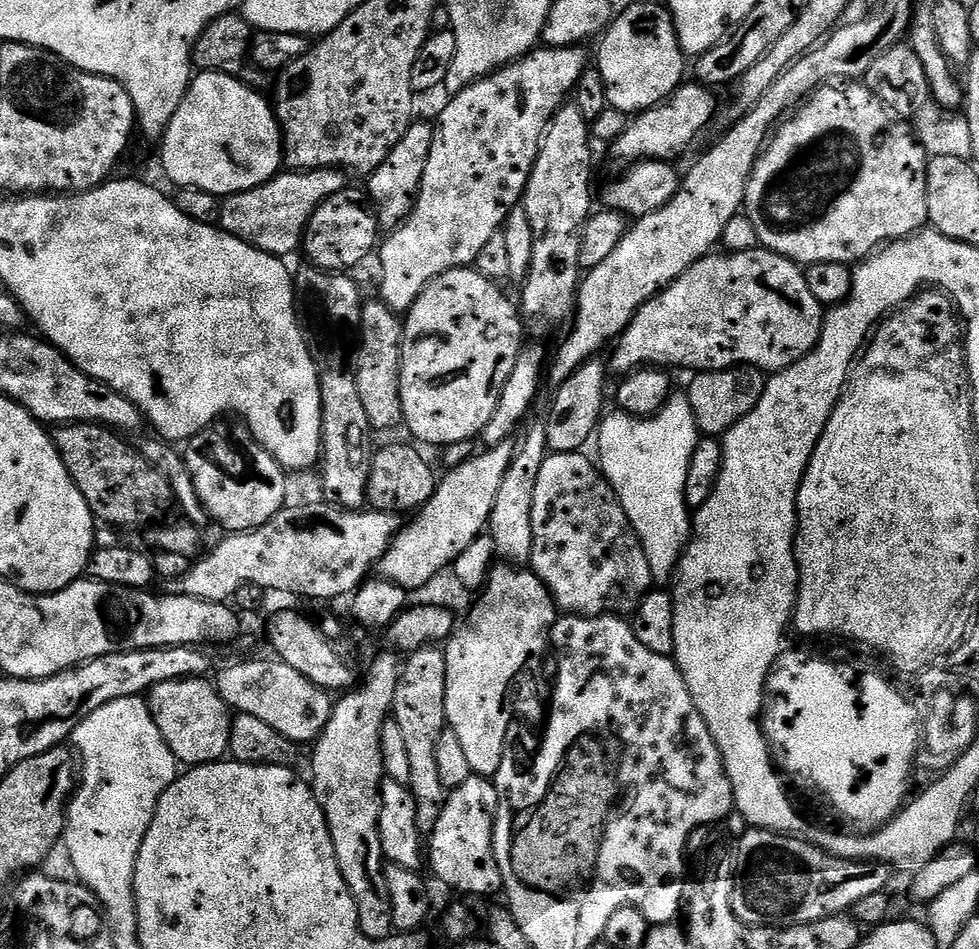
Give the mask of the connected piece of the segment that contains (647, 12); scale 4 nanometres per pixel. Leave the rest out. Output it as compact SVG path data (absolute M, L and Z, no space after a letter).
M663 3L632 4L617 15L599 37L600 53L594 56L595 67L606 82L608 106L629 114L639 114L669 100L685 83L684 60L672 13Z

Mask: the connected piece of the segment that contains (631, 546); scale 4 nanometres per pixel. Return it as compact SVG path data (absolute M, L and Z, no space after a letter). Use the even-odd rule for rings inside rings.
M583 451L579 452L553 452L542 462L542 470L538 470L538 478L534 486L534 506L532 507L532 558L531 571L548 587L552 595L552 603L561 613L573 616L607 616L609 614L624 614L624 611L635 609L640 601L649 594L654 584L654 577L650 570L650 562L646 562L646 553L641 546L632 524L626 518L626 510L622 510L616 491L608 485L607 478L595 463L592 464L584 457Z

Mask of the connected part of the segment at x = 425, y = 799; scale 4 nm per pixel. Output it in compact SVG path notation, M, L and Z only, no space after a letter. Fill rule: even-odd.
M439 647L419 648L403 661L398 672L390 716L398 730L402 730L402 739L406 745L406 755L410 762L408 787L416 808L416 823L420 826L431 825L440 817L440 809L446 799L445 789L440 786L436 761L436 743L446 728L444 658Z

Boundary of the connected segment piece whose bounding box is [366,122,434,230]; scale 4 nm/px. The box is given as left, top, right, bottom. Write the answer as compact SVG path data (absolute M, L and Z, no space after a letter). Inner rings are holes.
M412 123L406 130L402 142L398 142L398 146L394 146L394 150L390 150L388 157L367 177L366 192L376 213L376 223L381 229L399 228L412 213L412 208L416 204L416 196L420 193L422 174L426 170L426 162L430 158L433 131L431 123Z

